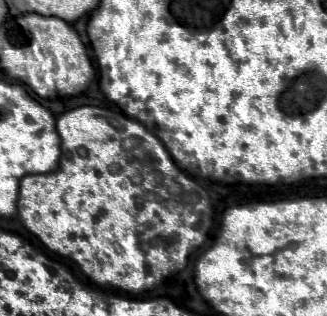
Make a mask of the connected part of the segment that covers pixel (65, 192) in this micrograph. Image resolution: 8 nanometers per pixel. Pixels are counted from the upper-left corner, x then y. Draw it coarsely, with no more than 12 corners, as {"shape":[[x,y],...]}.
{"shape":[[59,115],[17,211],[141,293],[207,239],[207,191],[139,121]]}

